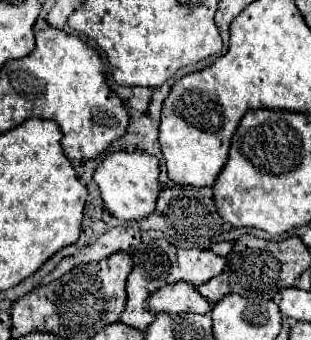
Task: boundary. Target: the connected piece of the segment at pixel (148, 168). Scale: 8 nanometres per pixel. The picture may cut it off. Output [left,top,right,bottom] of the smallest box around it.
[95,151,161,221]

